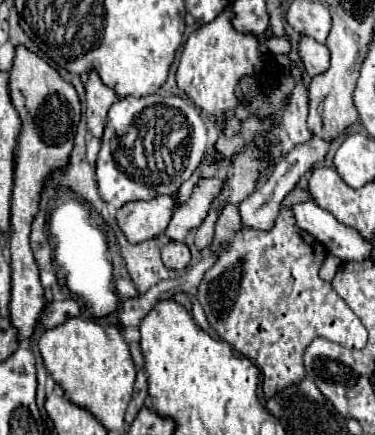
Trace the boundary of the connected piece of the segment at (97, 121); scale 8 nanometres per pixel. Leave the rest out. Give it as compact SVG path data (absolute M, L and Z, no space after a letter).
M90 72L88 84L86 84L86 106L88 106L86 120L88 120L88 130L92 136L102 138L106 114L114 102L118 102L116 92L108 88L106 84L102 84L96 72Z

